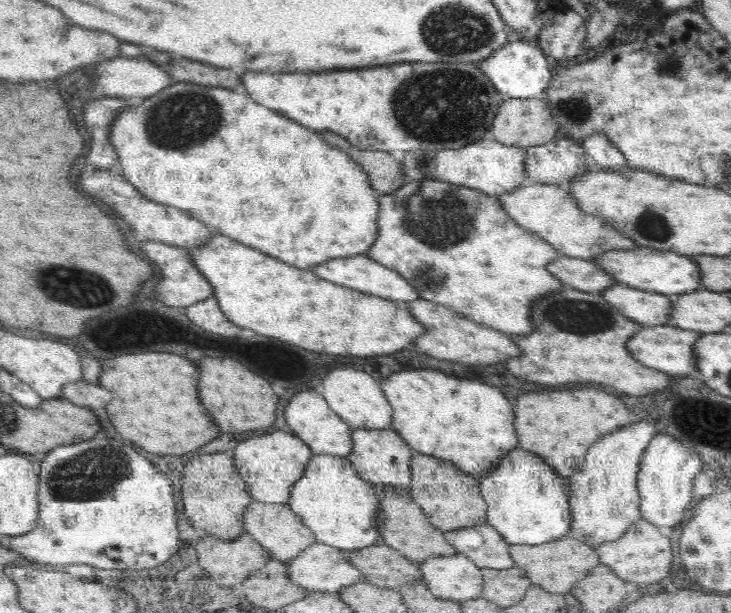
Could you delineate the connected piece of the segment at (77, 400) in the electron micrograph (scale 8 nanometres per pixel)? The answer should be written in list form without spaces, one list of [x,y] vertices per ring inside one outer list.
[[[84,380],[64,384],[62,394],[64,399],[68,399],[76,405],[86,406],[90,410],[102,408],[112,402],[112,394],[108,390],[104,390],[102,386],[96,386],[96,384],[88,384]]]

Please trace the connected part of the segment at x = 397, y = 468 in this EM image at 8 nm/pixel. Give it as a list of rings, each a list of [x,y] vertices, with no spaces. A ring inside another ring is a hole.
[[[354,429],[352,444],[352,452],[350,452],[348,458],[352,466],[359,472],[360,477],[371,483],[384,483],[388,488],[394,488],[394,486],[396,486],[396,488],[402,488],[402,490],[408,494],[408,498],[414,502],[411,496],[410,466],[412,456],[415,452],[394,429]]]

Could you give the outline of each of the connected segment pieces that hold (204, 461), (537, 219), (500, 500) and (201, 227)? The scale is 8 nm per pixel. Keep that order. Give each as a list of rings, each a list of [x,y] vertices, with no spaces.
[[[203,454],[192,457],[184,466],[182,504],[187,521],[194,528],[203,528],[208,535],[230,541],[244,534],[242,516],[253,501],[247,484],[240,478],[233,458],[228,454]]]
[[[528,182],[499,195],[498,200],[516,224],[551,244],[560,256],[588,260],[602,255],[603,252],[638,248],[638,244],[606,224],[603,218],[584,214],[569,195],[565,185]]]
[[[516,448],[500,460],[494,472],[478,480],[482,496],[486,498],[487,523],[496,528],[509,545],[541,545],[568,535],[572,515],[567,479],[558,475],[542,458]]]
[[[112,171],[92,172],[86,174],[78,180],[78,184],[88,192],[94,194],[98,200],[110,204],[110,208],[126,222],[130,224],[136,232],[144,234],[148,240],[158,240],[170,246],[178,246],[186,249],[194,249],[202,246],[208,237],[216,232],[208,224],[196,220],[187,211],[174,208],[156,201],[147,199],[133,184],[130,184],[123,176],[119,176]]]

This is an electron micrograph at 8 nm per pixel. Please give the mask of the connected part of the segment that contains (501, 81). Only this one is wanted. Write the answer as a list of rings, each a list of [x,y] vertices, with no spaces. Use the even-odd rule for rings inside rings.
[[[524,38],[510,39],[506,46],[495,50],[486,60],[480,61],[478,67],[489,78],[490,84],[496,88],[496,91],[510,99],[538,97],[553,77],[546,54],[535,42]]]

